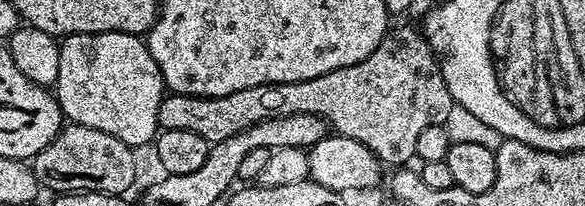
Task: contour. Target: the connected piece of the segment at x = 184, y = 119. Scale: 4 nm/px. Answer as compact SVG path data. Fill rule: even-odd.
M404 26L401 30L389 29L384 39L370 52L370 56L366 56L366 60L346 68L331 70L322 76L314 76L314 80L242 88L230 92L230 96L217 98L165 93L162 104L158 108L160 130L198 132L198 136L202 136L211 144L230 140L230 136L238 136L238 132L267 118L309 114L318 116L328 123L339 137L353 138L358 140L358 144L366 144L366 148L370 148L370 152L374 152L374 156L379 158L385 167L400 168L416 158L418 135L425 128L443 126L446 115L454 104L446 88L446 80L440 71L440 62L436 54L437 51L424 39L423 33L417 27L416 30L412 26Z

